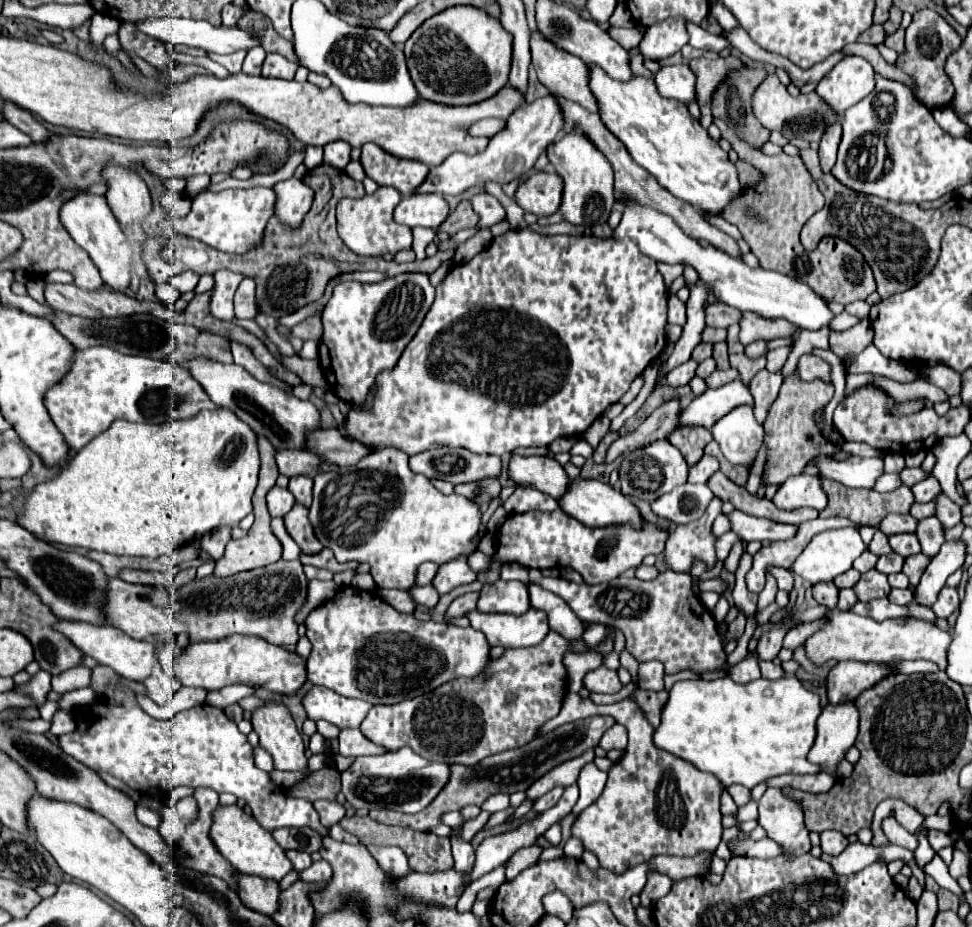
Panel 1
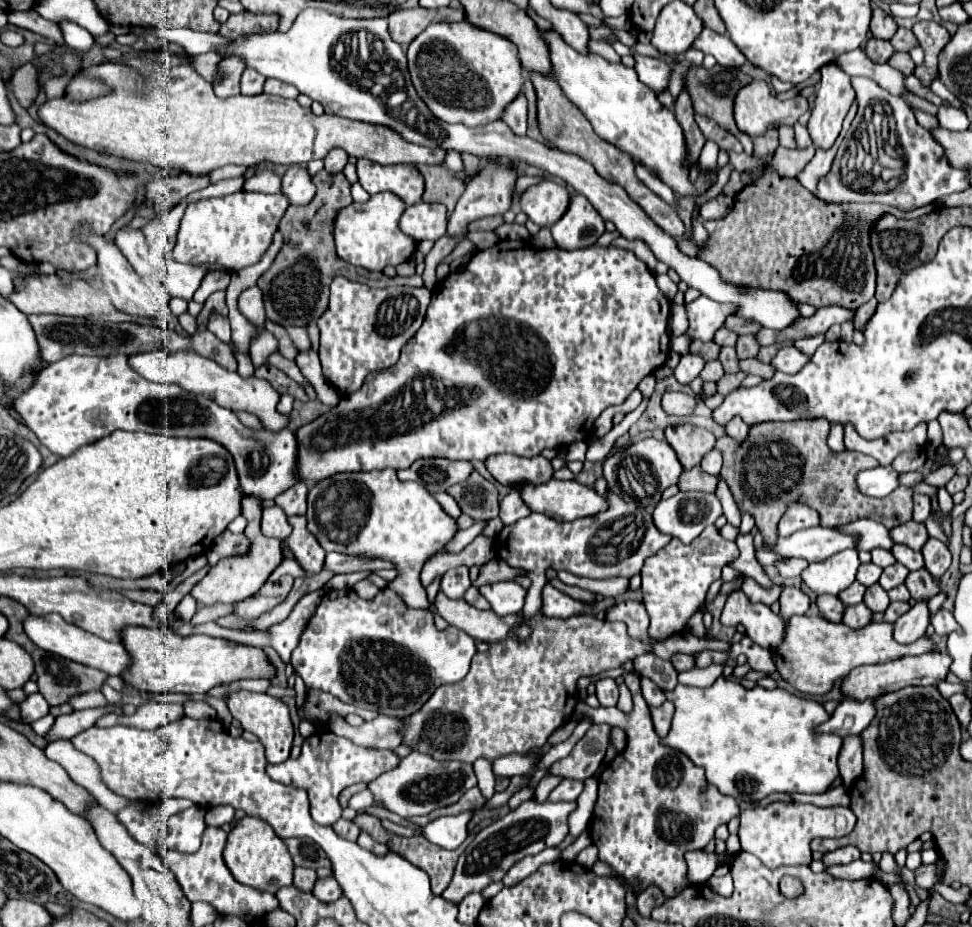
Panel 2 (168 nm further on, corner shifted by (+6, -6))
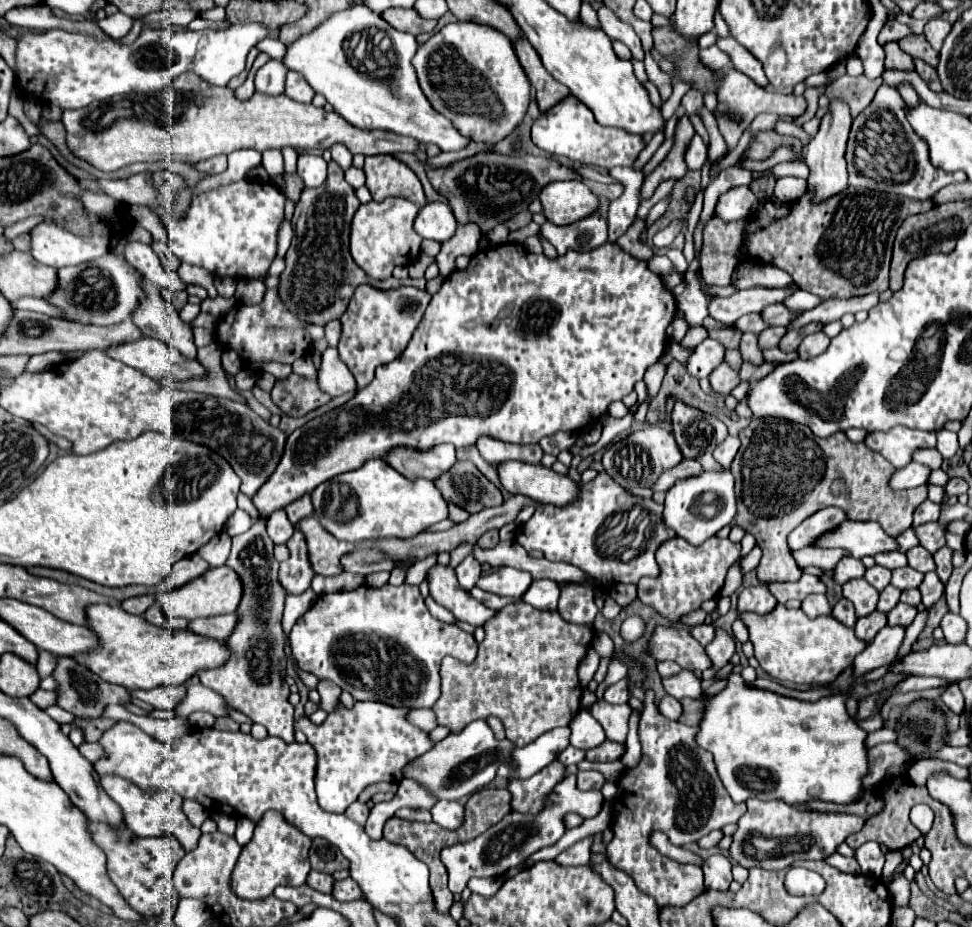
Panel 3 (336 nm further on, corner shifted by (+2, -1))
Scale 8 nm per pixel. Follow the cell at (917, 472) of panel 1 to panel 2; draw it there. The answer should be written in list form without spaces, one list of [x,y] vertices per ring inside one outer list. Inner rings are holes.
[[[944,466],[944,468],[936,470],[936,472],[926,474],[926,482],[932,484],[932,486],[944,486],[944,484],[948,484],[948,480],[950,480],[954,474],[956,474],[956,466]]]

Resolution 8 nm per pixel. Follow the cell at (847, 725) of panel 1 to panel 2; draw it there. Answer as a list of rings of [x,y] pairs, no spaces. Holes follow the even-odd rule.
[[[846,698],[834,710],[832,718],[816,728],[816,732],[830,732],[842,738],[850,734],[860,734],[874,720],[874,702],[876,698],[868,698],[864,702]]]

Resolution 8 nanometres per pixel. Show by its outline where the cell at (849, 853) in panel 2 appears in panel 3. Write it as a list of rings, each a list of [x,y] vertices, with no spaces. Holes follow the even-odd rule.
[[[870,841],[870,843],[860,845],[860,847],[856,849],[854,857],[856,857],[862,873],[872,875],[872,877],[880,877],[882,865],[884,865],[884,853],[882,853],[882,849],[880,849],[878,843]]]

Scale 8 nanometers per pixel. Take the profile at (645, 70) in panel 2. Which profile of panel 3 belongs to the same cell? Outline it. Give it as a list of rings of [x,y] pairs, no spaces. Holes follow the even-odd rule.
[[[602,5],[602,9],[598,11],[598,19],[600,19],[600,25],[604,29],[604,33],[610,37],[610,39],[616,39],[616,41],[622,41],[630,51],[632,51],[632,57],[636,61],[644,61],[644,49],[642,49],[642,43],[638,41],[638,35],[634,33],[634,29],[626,23],[622,23],[608,7]]]

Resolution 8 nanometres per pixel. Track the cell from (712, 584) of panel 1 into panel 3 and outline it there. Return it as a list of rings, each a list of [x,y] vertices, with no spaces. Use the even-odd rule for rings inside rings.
[[[762,585],[762,587],[746,587],[738,597],[738,613],[766,615],[776,605],[778,605],[778,601],[772,597],[772,593],[766,589],[766,585]]]

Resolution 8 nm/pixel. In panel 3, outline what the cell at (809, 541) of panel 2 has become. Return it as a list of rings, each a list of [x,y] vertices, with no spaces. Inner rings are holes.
[[[846,519],[834,533],[826,533],[826,537],[820,537],[814,541],[812,547],[824,547],[824,549],[846,549],[852,557],[864,557],[864,555],[876,555],[882,551],[894,551],[898,549],[896,541],[884,533],[884,529],[878,523],[872,521],[852,521]]]

